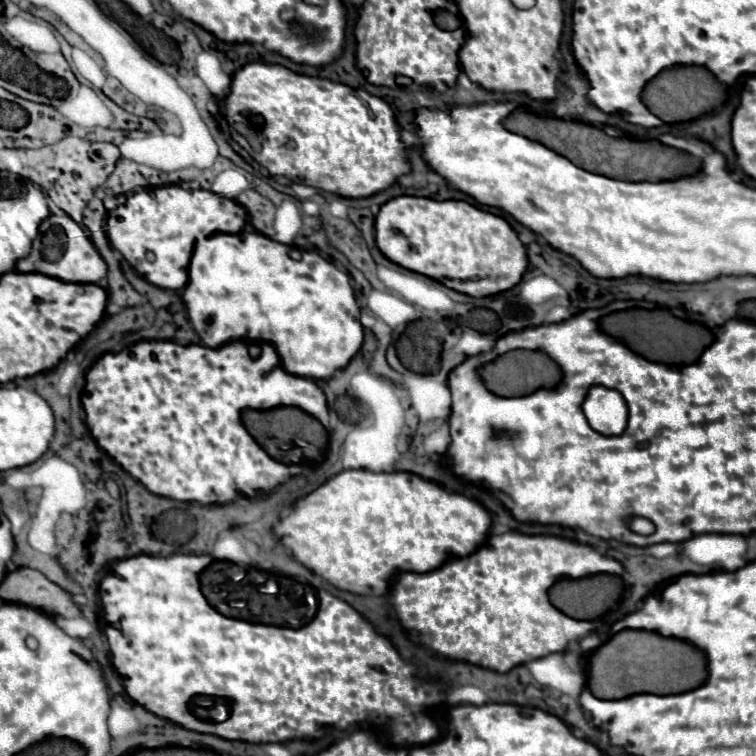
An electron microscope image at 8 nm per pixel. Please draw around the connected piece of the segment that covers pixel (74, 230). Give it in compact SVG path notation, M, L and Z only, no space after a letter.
M50 215L40 225L40 235L32 245L32 253L16 263L22 273L42 273L66 283L100 283L106 277L106 263L100 259L88 233L68 215Z

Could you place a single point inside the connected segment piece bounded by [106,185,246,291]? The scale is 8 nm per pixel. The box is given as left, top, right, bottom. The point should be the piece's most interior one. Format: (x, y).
(165, 220)

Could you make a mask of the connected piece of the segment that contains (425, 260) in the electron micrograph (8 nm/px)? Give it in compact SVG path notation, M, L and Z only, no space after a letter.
M394 197L386 201L376 215L376 245L392 263L440 281L448 289L470 297L488 297L514 287L526 271L526 247L518 241L512 227L498 215L476 209L466 201L434 201L428 197Z

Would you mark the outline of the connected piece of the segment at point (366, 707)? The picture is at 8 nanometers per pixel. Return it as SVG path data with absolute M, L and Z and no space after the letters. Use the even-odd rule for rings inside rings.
M134 555L134 557L126 557L116 561L106 577L100 581L98 587L98 595L100 595L100 605L102 605L102 615L108 623L106 629L110 629L110 653L112 653L112 665L114 669L122 675L122 685L128 693L128 697L132 701L136 701L138 705L142 705L146 711L168 719L184 729L196 731L196 733L210 733L210 735L218 735L222 739L230 739L230 741L248 741L248 743L280 743L280 741L290 741L290 739L314 739L320 737L322 733L326 733L330 729L346 729L356 721L372 721L376 725L388 723L388 739L390 743L396 745L404 745L404 743L430 743L434 739L438 739L440 733L440 725L436 723L436 719L428 717L428 711L432 707L438 707L444 703L444 691L440 683L418 683L414 677L414 667L404 663L398 655L398 651L392 647L392 643L378 635L374 631L374 627L364 621L354 607L350 607L346 601L340 601L338 597L330 595L324 589L316 589L308 583L296 581L292 577L284 577L284 575L274 575L268 573L266 577L266 611L236 611L238 607L228 601L218 603L218 605L210 605L206 601L206 597L210 597L212 593L260 593L260 589L256 591L254 585L248 587L246 577L254 577L254 575L266 575L266 571L250 565L236 565L230 561L218 561L212 559L208 555L170 555L170 557L156 557L156 555ZM274 587L280 587L282 595L274 595L270 593ZM218 699L228 699L230 701L230 713L226 721L216 721L212 717L212 707L218 705Z

